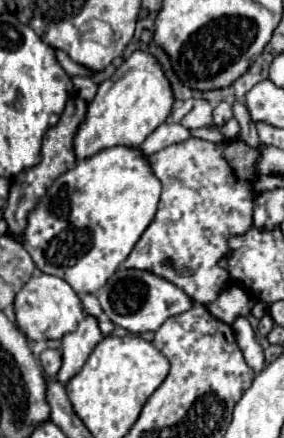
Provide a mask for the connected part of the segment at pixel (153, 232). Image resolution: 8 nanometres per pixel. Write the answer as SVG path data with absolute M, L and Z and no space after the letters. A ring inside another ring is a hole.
M195 137L153 153L149 157L149 165L153 175L163 185L159 209L123 265L131 269L151 271L175 283L197 303L207 305L215 301L229 281L229 273L219 267L219 261L227 255L227 239L245 233L253 223L253 163L257 155L259 151L247 147L241 139L233 143L215 145Z

